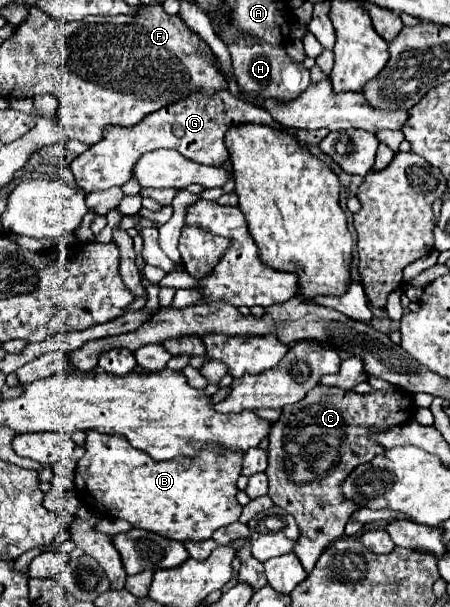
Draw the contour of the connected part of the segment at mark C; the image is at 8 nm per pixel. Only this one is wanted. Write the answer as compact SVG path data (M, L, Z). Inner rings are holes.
M318 385L302 401L282 409L280 419L270 431L266 475L270 499L274 505L292 513L302 531L294 553L308 573L314 569L320 553L342 537L344 525L358 509L356 503L350 503L350 499L342 495L342 481L352 469L384 453L384 447L370 439L368 427L382 431L408 423L414 415L414 397L400 387L358 395L354 391Z

